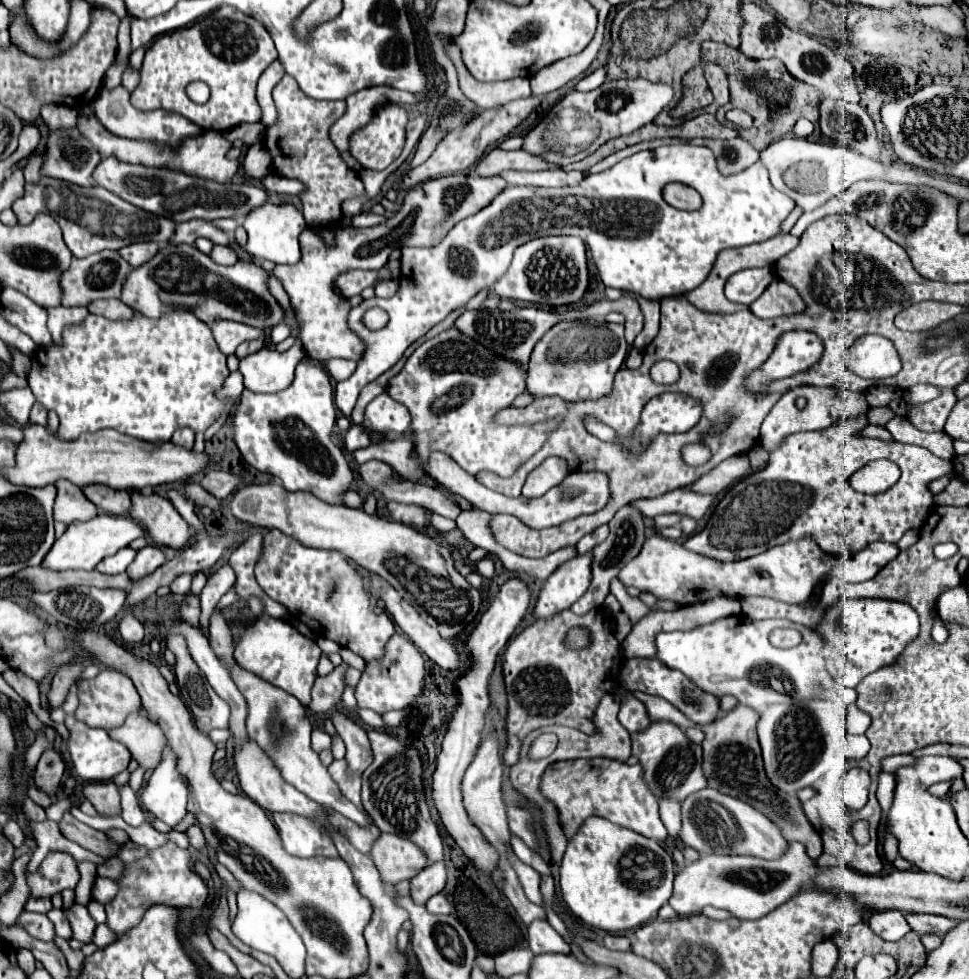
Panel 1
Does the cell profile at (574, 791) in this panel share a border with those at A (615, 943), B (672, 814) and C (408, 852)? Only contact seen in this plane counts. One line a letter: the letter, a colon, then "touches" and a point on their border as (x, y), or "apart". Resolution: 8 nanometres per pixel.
A: apart
B: touches (661, 819)
C: apart

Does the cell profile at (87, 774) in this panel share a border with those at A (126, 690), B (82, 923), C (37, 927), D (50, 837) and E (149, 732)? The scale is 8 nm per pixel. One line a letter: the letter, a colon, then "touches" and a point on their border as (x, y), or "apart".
A: touches (82, 720)
B: apart
C: apart
D: apart
E: touches (120, 742)

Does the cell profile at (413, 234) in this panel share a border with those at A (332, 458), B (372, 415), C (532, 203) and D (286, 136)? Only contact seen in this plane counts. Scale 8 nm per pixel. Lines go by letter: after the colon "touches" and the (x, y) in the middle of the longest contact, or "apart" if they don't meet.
A: touches (314, 360)
B: apart
C: touches (455, 225)
D: touches (313, 227)

